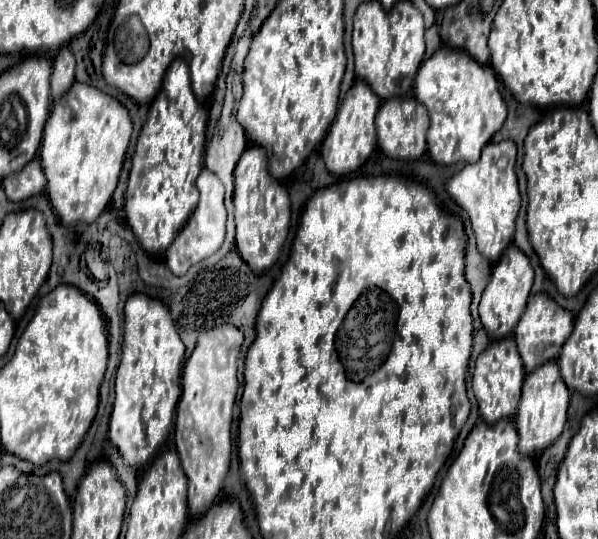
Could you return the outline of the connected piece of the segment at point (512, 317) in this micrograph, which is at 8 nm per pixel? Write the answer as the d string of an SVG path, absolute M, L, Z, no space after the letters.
M509 246L503 258L493 266L491 282L487 284L481 304L479 304L481 324L487 330L491 340L503 340L503 338L513 336L513 330L527 306L531 286L533 286L533 268L529 264L529 258L517 246Z

